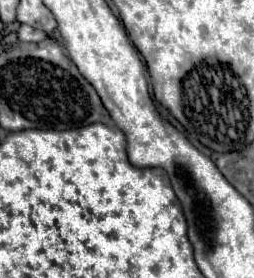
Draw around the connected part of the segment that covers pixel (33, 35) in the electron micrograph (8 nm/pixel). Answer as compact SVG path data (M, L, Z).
M21 24L21 26L19 26L17 36L19 36L19 40L21 40L21 42L41 42L41 40L45 40L45 38L47 38L47 34L45 34L45 32L35 30L35 28L27 26L27 24Z

